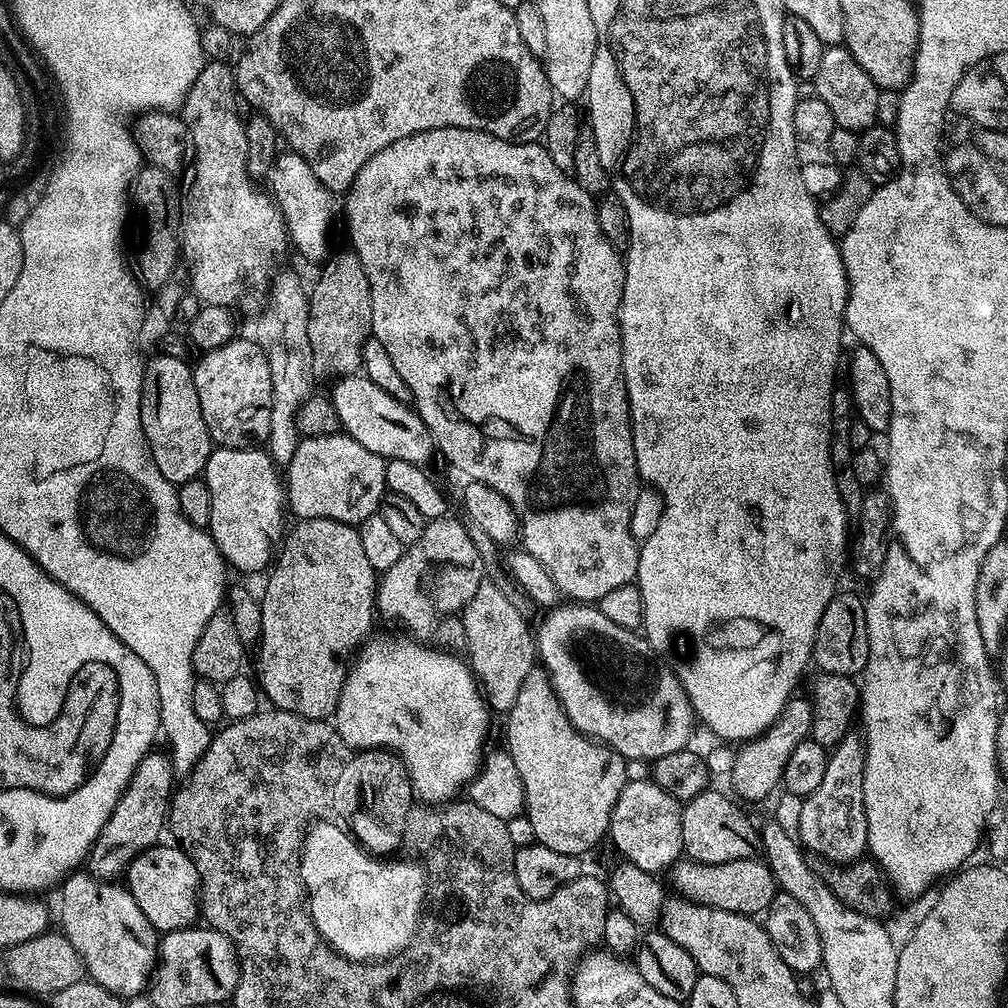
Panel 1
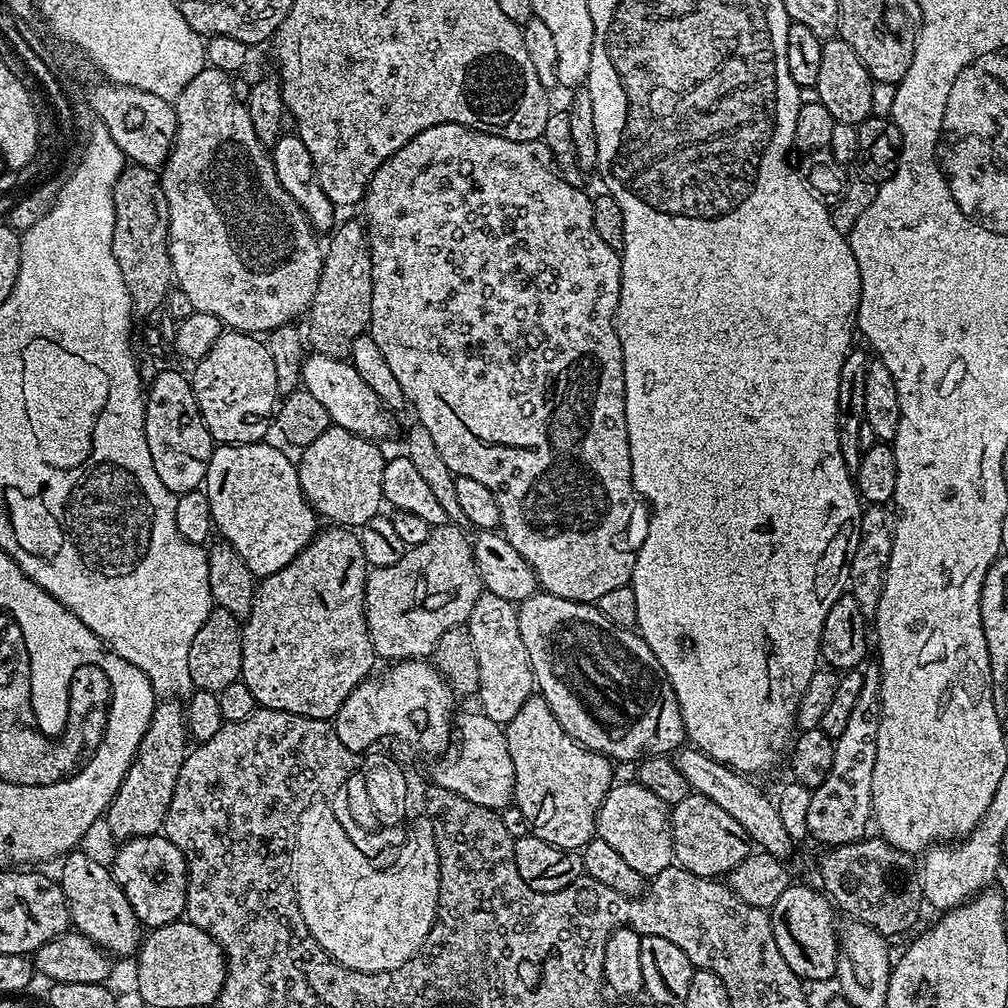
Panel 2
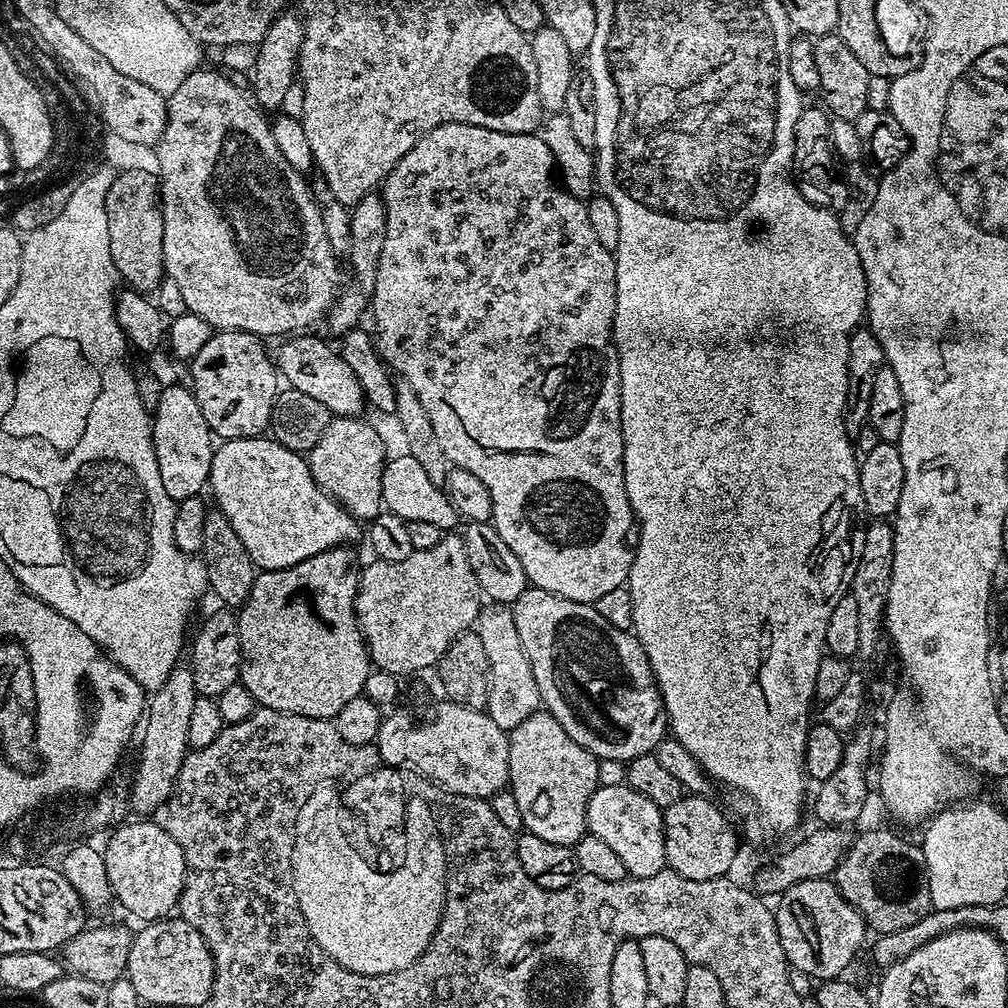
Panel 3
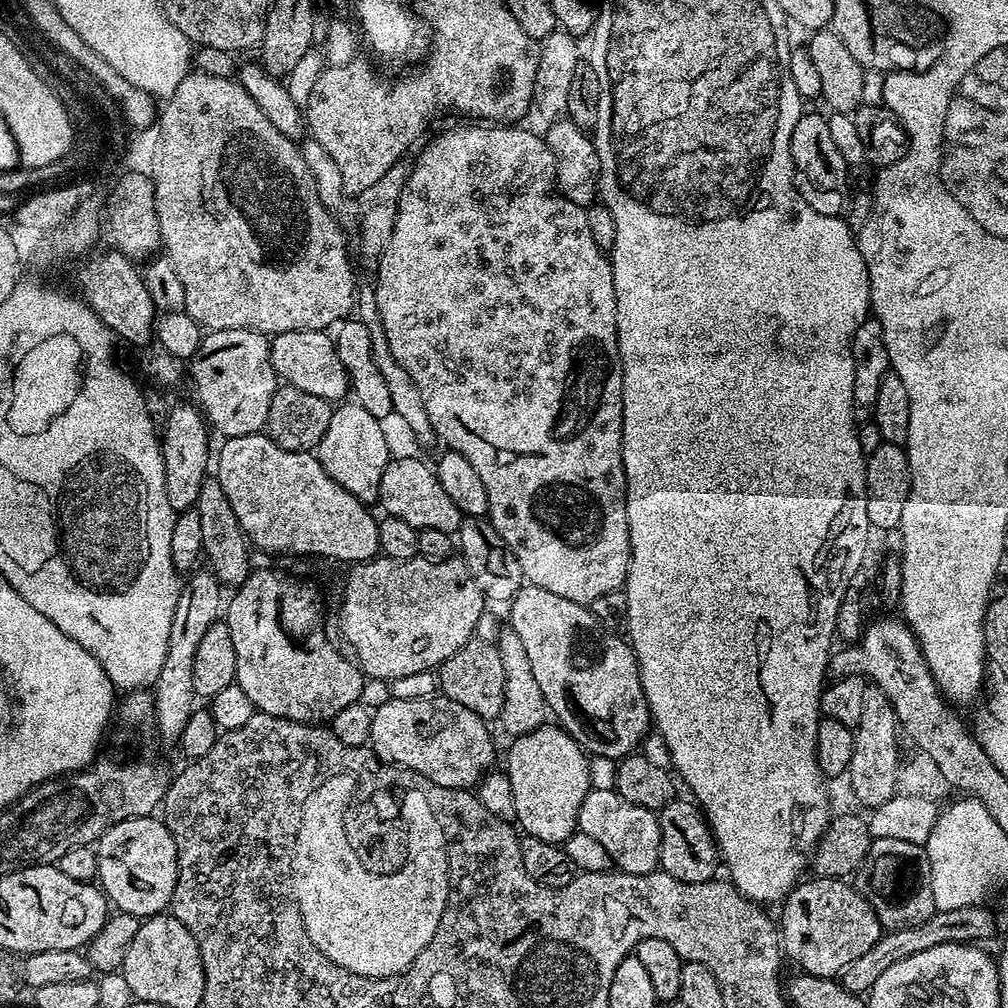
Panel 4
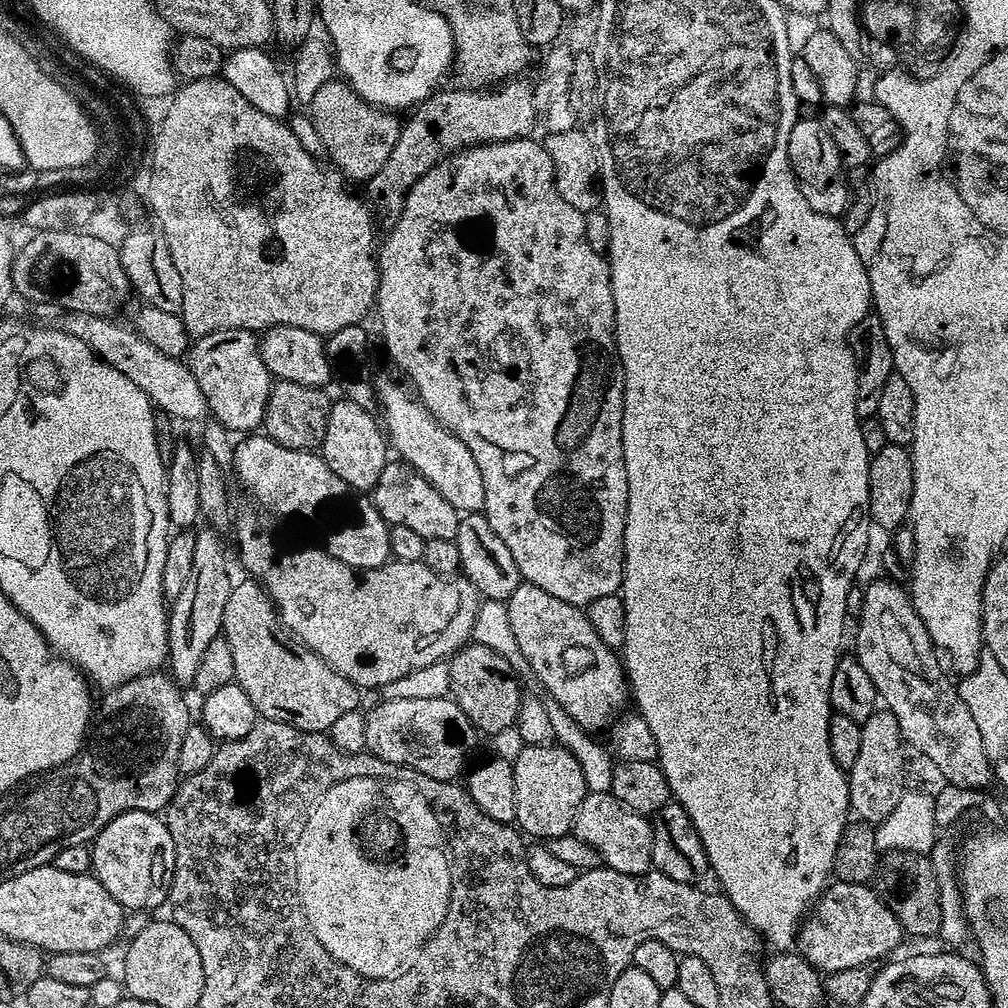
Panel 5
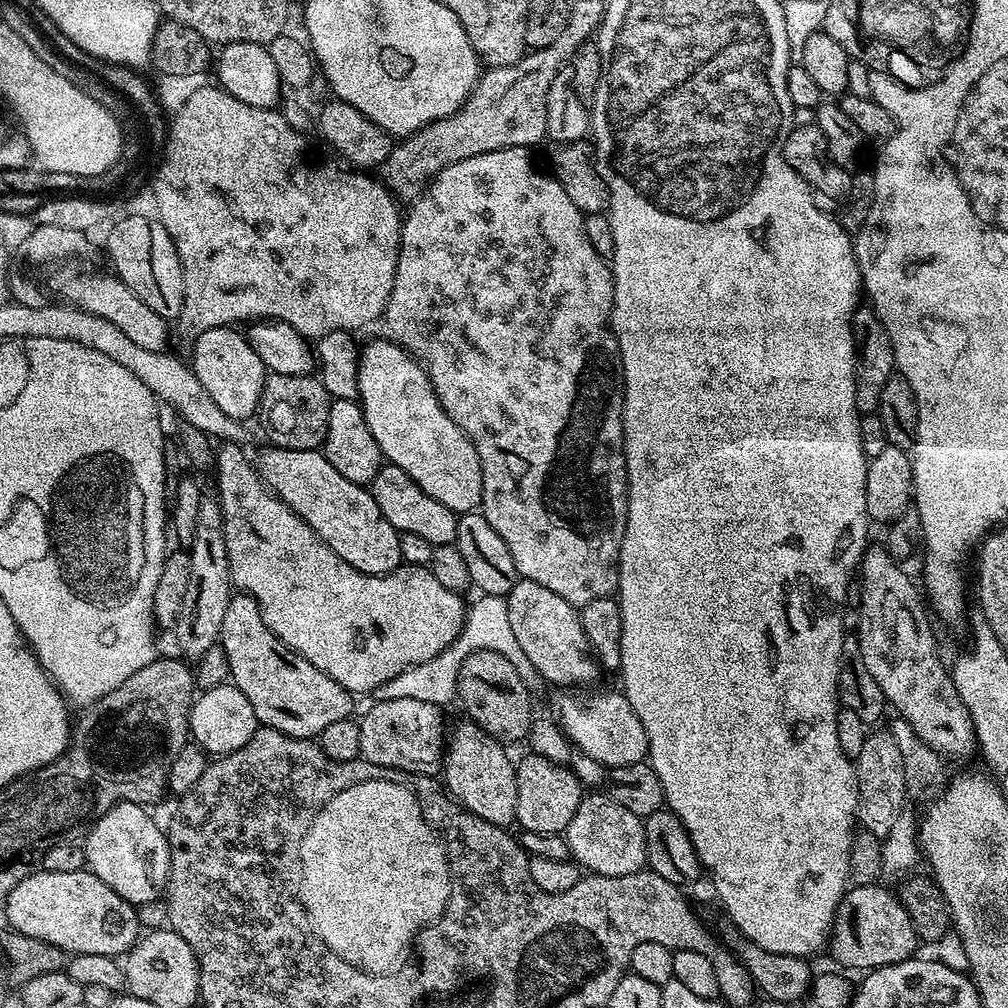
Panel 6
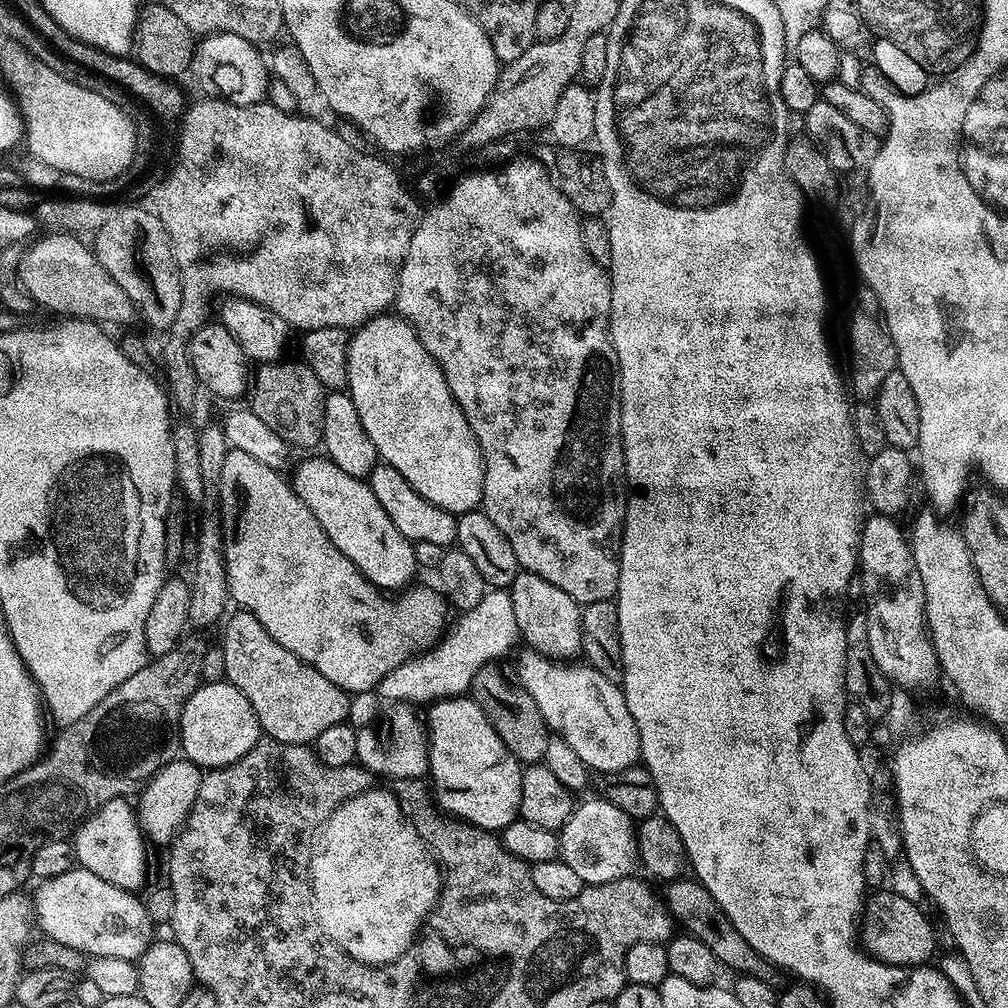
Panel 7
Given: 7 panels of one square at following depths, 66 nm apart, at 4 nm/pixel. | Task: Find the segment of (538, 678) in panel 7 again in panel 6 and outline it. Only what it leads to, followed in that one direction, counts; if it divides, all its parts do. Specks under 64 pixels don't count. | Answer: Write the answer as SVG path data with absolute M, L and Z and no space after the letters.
M623 691L600 692L597 696L590 697L585 704L576 696L560 696L556 700L556 712L565 736L579 751L581 748L590 759L605 764L605 769L611 770L618 766L642 764L647 761L646 730L638 714L634 714L634 706L630 706Z

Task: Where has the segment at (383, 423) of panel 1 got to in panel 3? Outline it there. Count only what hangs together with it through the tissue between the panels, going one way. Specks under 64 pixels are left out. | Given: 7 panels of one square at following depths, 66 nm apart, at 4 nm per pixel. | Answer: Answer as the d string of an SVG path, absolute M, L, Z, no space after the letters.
M296 334L281 343L285 344L280 348L280 360L278 356L279 375L283 379L285 376L291 387L302 390L302 394L310 394L310 398L322 402L322 406L332 411L333 417L360 416L366 401L358 378L354 378L354 370L346 366L343 356L333 345L331 348L326 341L308 335L312 334Z

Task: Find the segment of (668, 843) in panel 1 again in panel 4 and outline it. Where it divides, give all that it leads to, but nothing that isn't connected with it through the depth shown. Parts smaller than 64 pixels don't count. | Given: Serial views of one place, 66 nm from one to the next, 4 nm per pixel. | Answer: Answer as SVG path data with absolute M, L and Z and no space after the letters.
M593 787L580 807L579 831L590 834L610 854L619 871L650 874L660 868L660 817L642 806L634 806L616 792L615 787Z

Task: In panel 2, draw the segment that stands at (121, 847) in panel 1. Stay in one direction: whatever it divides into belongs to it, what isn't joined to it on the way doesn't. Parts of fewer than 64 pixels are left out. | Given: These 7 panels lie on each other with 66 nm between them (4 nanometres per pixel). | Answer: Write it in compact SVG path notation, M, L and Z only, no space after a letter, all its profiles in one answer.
M176 698L161 699L150 718L150 726L142 738L136 757L106 813L108 828L117 836L117 841L130 840L134 836L154 836L163 829L164 815L170 806L182 762L189 751L185 705Z

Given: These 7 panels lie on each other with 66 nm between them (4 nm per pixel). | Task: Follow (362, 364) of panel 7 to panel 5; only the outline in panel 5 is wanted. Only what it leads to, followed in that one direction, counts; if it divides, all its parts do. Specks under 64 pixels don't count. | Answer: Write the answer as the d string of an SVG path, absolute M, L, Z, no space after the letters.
M384 380L381 384L377 383L375 389L379 411L381 413L384 411L382 424L386 429L386 439L391 451L411 468L419 470L434 486L434 490L438 490L438 494L442 494L442 498L446 498L446 502L450 502L450 506L457 508L461 514L480 512L484 507L486 490L482 482L482 470L478 470L478 462L474 462L474 454L470 454L470 450L466 450L466 442L454 438L454 434L450 434L450 430L443 428L432 417L427 406L409 389L408 393L398 381Z

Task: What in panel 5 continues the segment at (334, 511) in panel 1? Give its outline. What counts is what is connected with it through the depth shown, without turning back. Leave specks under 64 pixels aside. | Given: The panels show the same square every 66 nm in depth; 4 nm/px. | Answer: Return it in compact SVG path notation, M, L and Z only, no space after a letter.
M340 398L328 410L322 455L326 466L330 466L330 470L334 470L334 474L338 474L338 478L342 478L342 482L346 482L353 490L371 490L388 464L390 445L382 431L381 421L373 413L362 410L358 402Z

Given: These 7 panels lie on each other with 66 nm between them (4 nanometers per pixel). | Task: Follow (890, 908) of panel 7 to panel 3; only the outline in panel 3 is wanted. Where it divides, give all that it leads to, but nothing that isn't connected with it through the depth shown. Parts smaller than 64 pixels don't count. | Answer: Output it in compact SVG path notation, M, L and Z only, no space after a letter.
M831 879L803 880L790 886L780 893L774 911L778 938L789 965L797 973L813 976L816 982L843 977L864 944L866 925L862 914L844 900Z

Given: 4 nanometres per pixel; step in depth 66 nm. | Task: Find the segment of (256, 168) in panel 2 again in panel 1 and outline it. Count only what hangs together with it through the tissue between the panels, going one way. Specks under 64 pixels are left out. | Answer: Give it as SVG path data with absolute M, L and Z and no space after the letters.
M222 60L205 63L198 78L194 78L194 86L190 86L182 105L193 176L192 185L178 208L179 251L183 263L188 263L188 276L192 279L190 288L199 301L229 310L241 308L244 312L255 313L269 295L272 267L276 259L290 248L290 239L279 205L263 187L260 189L256 185L259 183L248 173L245 121L234 110L236 78L233 69L228 66Z

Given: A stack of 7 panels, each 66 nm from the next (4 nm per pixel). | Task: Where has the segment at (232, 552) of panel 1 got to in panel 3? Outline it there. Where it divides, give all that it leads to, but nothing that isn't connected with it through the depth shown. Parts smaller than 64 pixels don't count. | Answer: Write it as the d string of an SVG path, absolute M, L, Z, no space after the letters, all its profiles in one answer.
M251 436L223 441L213 451L208 482L210 493L216 499L215 507L229 519L257 569L273 572L289 568L306 558L314 558L314 554L351 545L351 540L356 540L359 536L361 539L362 528L356 517L351 516L333 496L327 496L318 482L314 482L314 474L307 459L301 453L282 446L277 440Z

